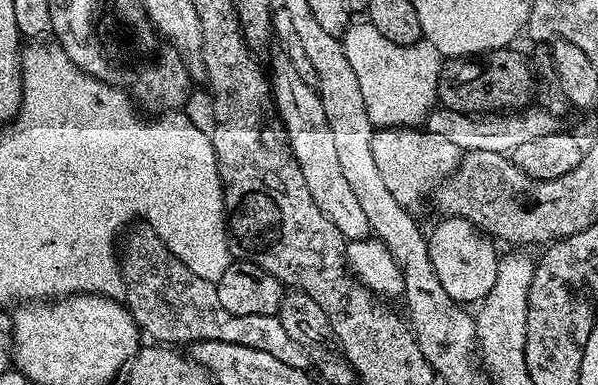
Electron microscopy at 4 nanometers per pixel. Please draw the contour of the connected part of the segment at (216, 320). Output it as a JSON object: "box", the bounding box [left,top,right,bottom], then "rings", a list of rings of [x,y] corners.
{"box":[118,227,309,369],"rings":[[[135,227],[122,238],[118,250],[119,274],[123,276],[122,300],[131,318],[152,342],[178,346],[178,341],[220,341],[235,343],[241,347],[253,347],[289,363],[289,367],[307,369],[309,358],[300,345],[289,339],[289,331],[281,327],[278,316],[241,315],[234,317],[221,307],[217,299],[214,281],[193,275],[185,263],[181,263],[164,247],[163,242],[147,227]]]}

